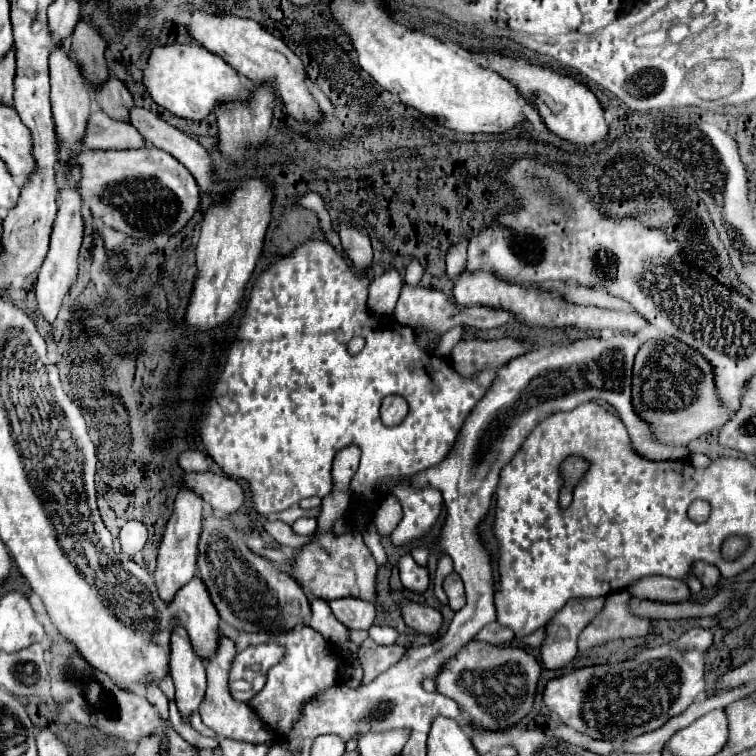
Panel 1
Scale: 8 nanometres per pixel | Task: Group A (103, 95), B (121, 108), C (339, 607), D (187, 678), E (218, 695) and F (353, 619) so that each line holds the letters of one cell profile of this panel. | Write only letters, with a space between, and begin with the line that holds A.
A B
C F
D
E

